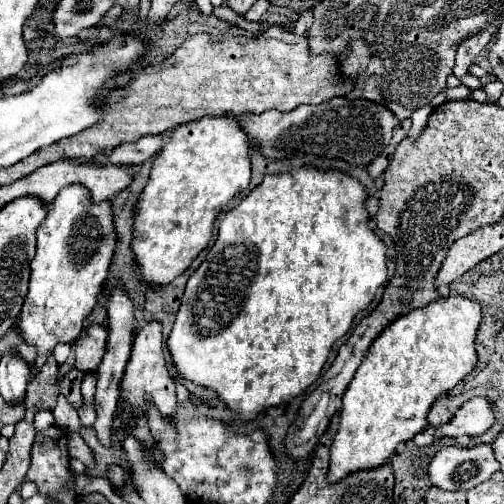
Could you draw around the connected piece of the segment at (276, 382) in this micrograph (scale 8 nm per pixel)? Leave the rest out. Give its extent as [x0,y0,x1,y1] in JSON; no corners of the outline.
[168,166,386,422]

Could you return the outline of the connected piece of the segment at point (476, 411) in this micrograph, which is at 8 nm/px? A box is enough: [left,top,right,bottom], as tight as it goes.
[440,398,496,438]

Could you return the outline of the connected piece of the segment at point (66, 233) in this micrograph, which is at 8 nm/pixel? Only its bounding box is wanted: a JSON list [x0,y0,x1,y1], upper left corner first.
[18,186,116,374]

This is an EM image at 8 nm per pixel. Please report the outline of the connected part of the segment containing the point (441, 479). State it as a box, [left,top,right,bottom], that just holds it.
[428,444,500,490]

